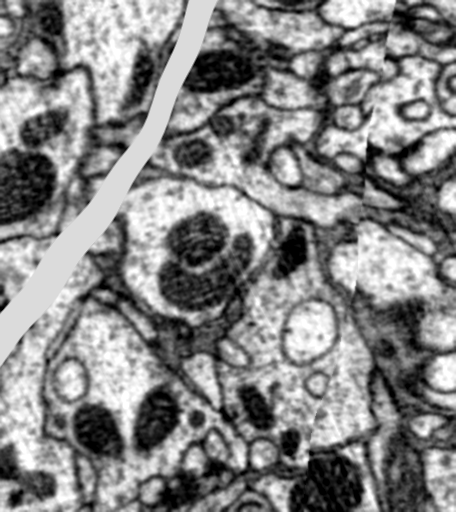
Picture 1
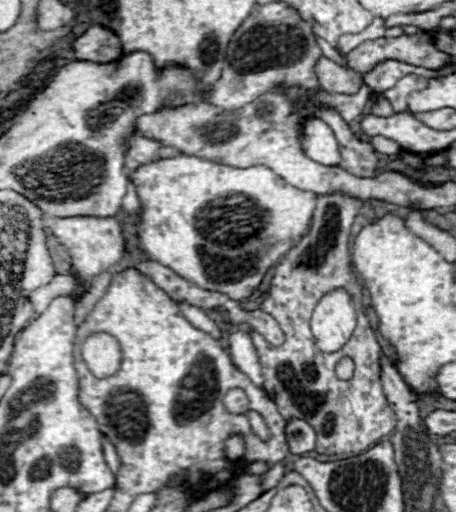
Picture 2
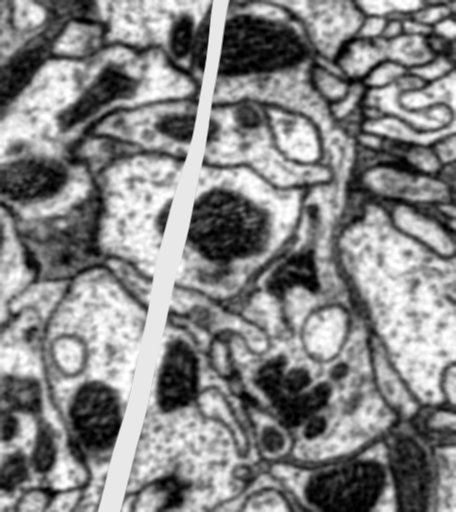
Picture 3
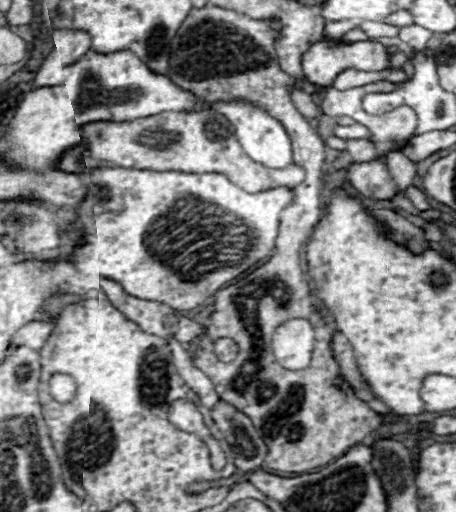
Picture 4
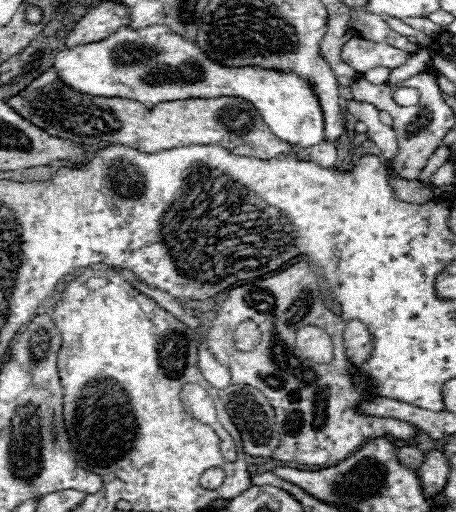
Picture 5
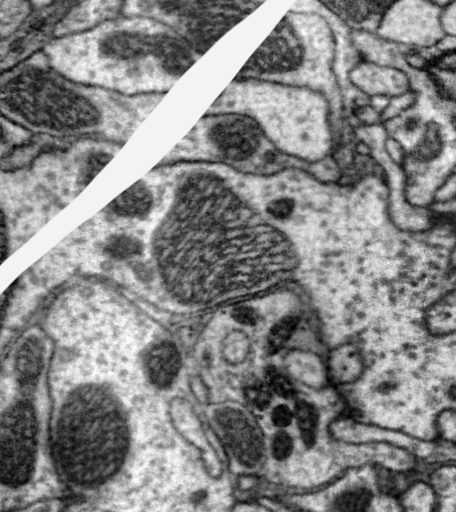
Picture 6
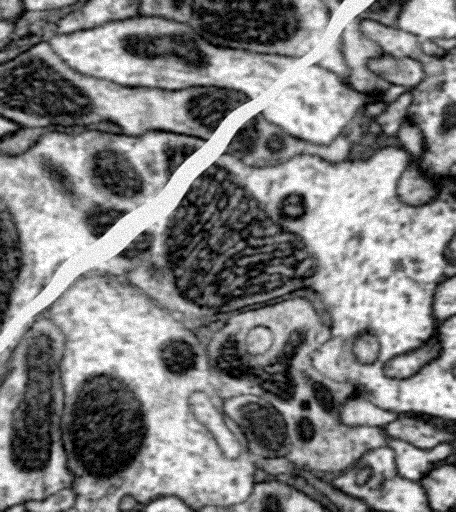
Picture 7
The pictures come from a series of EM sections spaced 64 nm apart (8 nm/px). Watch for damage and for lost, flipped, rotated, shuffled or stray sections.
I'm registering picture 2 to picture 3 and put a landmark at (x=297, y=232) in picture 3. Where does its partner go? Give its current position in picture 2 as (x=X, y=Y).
(x=312, y=229)

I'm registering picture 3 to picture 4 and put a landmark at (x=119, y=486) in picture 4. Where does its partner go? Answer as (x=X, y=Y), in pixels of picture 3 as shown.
(x=143, y=474)

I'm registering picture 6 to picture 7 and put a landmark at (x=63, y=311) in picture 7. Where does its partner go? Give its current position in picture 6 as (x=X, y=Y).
(x=52, y=318)

